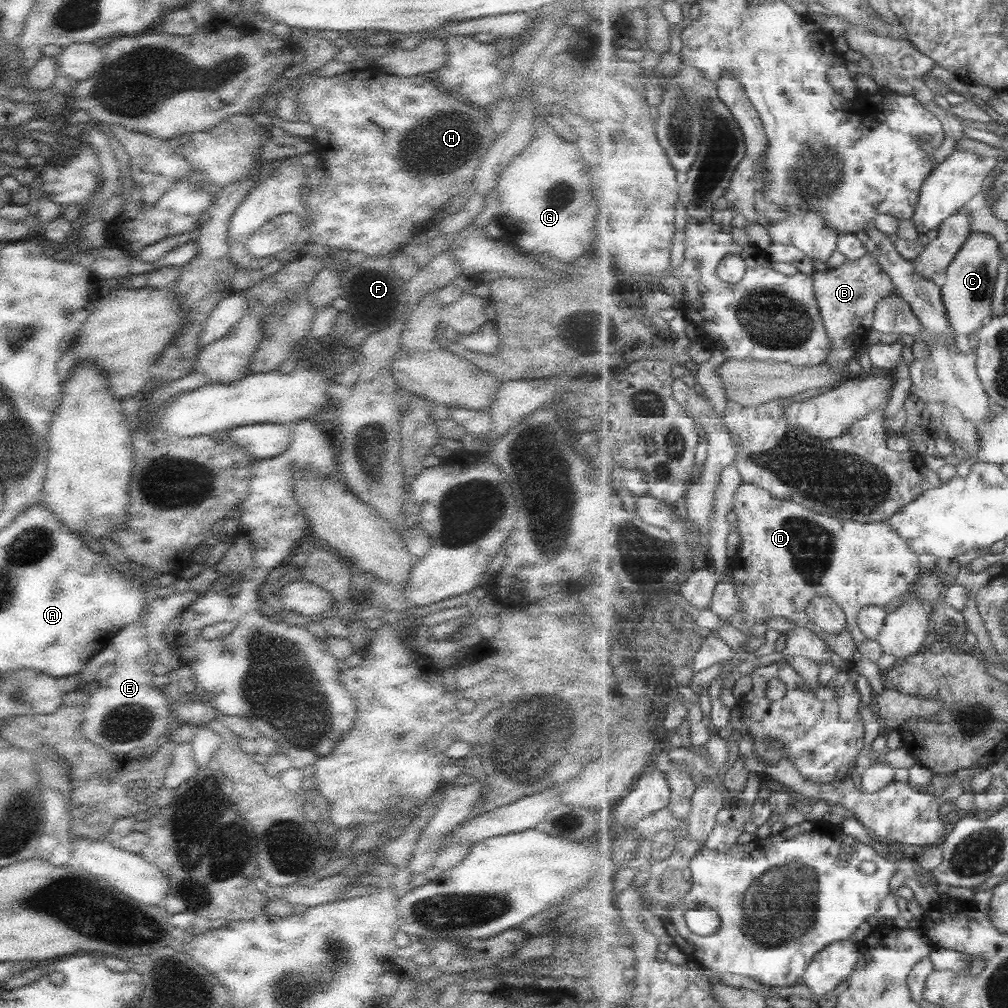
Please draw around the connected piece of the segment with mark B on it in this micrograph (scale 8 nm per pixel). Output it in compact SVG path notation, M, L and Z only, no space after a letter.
M868 254L855 261L845 260L839 268L827 269L827 272L816 273L814 290L820 304L820 315L829 337L833 340L833 350L824 362L836 372L847 369L849 360L857 359L865 348L867 335L872 330L877 304L895 291L893 281L877 261L875 254Z

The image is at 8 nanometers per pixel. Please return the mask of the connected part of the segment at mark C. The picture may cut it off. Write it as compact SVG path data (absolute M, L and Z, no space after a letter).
M973 233L961 247L952 266L946 271L946 283L942 286L943 305L948 315L953 336L969 336L978 332L993 318L991 302L993 288L1001 266L1000 243L986 233Z

